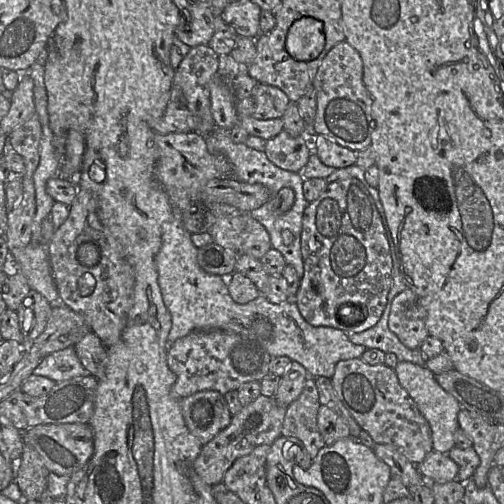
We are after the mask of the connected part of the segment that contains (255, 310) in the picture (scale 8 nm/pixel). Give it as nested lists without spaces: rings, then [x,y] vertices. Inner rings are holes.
[[[173,206],[171,219],[162,224],[162,244],[155,256],[155,265],[158,272],[158,285],[162,299],[171,314],[172,325],[167,338],[167,350],[177,339],[188,335],[195,330],[222,329],[241,335],[244,338],[257,342],[272,357],[287,356],[292,361],[300,363],[306,368],[309,376],[316,378],[325,376],[329,379],[334,374],[336,364],[341,360],[360,358],[367,350],[363,345],[352,343],[346,332],[327,326],[312,326],[300,314],[294,300],[274,304],[266,295],[260,294],[256,299],[239,304],[235,302],[228,290],[227,278],[205,272],[197,262],[198,248],[191,240],[182,223],[181,211]]]

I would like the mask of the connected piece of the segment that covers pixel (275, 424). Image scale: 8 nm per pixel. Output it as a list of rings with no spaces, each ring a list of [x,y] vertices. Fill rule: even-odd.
[[[261,394],[254,401],[243,406],[239,413],[232,416],[227,427],[202,446],[198,457],[194,461],[196,473],[210,486],[222,483],[226,471],[237,458],[248,455],[257,446],[272,445],[281,436],[286,409],[279,406],[274,397]]]

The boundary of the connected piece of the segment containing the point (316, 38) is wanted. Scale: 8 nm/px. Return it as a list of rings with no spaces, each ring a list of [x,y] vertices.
[[[302,17],[296,20],[288,30],[286,50],[298,61],[316,59],[325,47],[325,31],[320,20]]]

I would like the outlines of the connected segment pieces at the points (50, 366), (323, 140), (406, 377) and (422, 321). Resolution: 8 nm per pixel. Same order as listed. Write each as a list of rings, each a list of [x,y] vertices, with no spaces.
[[[70,346],[44,357],[33,370],[33,374],[47,377],[59,383],[83,377],[88,373],[77,357],[74,346]]]
[[[310,134],[312,152],[326,166],[335,169],[346,168],[356,164],[358,152],[343,147],[323,135]]]
[[[399,361],[394,371],[400,385],[407,391],[430,425],[433,450],[448,453],[456,444],[455,432],[459,427],[458,413],[461,409],[460,404],[439,385],[434,373],[425,366],[422,367],[408,361]]]
[[[409,288],[395,296],[388,320],[389,329],[410,349],[419,349],[429,336],[426,329],[427,312],[421,299]]]

